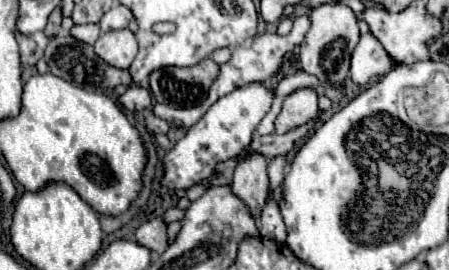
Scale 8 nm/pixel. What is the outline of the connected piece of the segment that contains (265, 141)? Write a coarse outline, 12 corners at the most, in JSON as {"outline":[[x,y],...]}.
{"outline":[[313,122],[279,136],[255,134],[243,154],[267,160],[287,154],[313,128]]}

